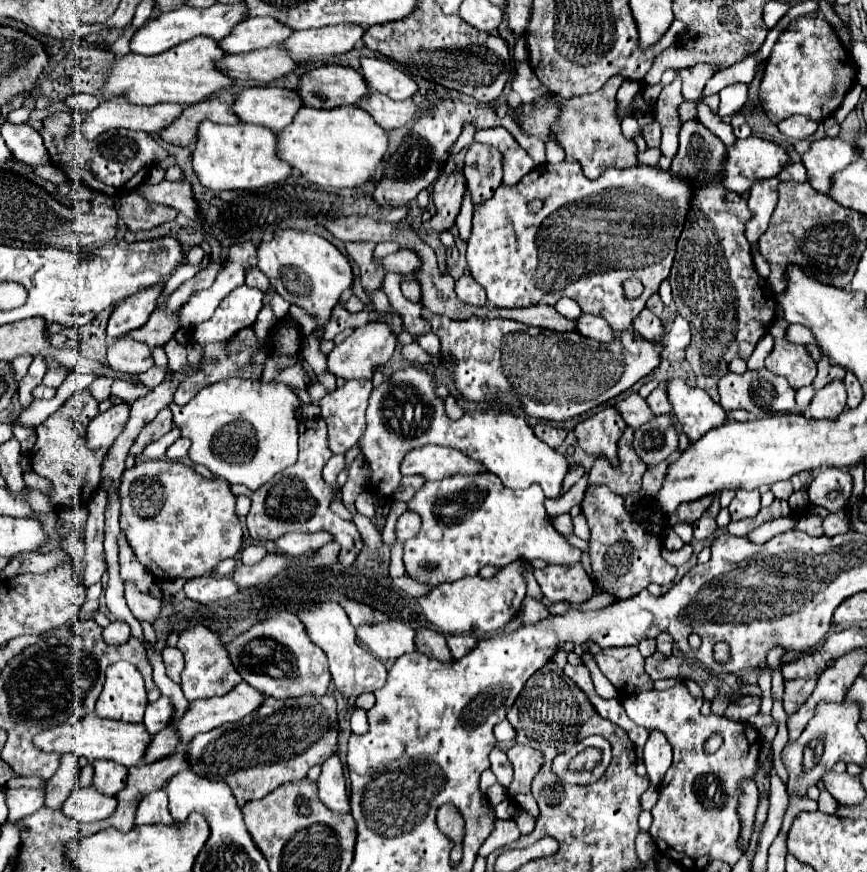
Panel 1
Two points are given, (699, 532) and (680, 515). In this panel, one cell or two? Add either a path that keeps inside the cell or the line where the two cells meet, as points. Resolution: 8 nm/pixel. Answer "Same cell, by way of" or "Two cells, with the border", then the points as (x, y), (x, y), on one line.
Two cells, with the border (693, 524), (706, 512), (706, 509), (710, 508), (711, 502), (715, 499), (716, 495)

